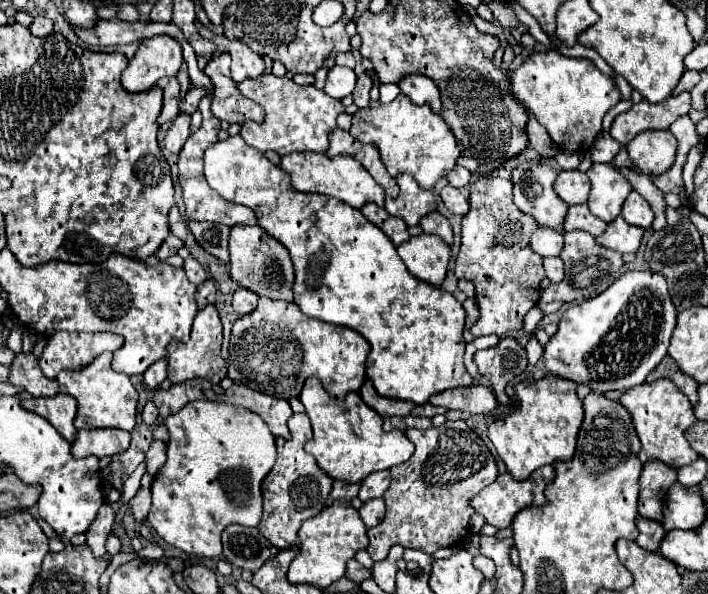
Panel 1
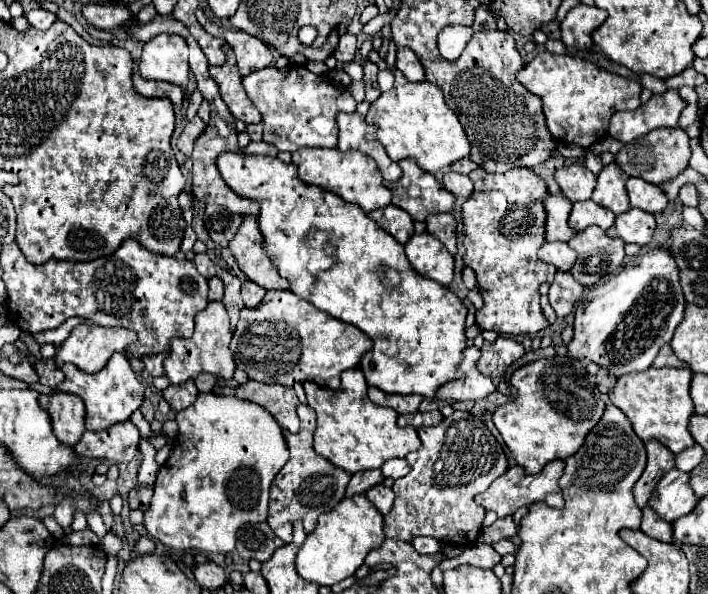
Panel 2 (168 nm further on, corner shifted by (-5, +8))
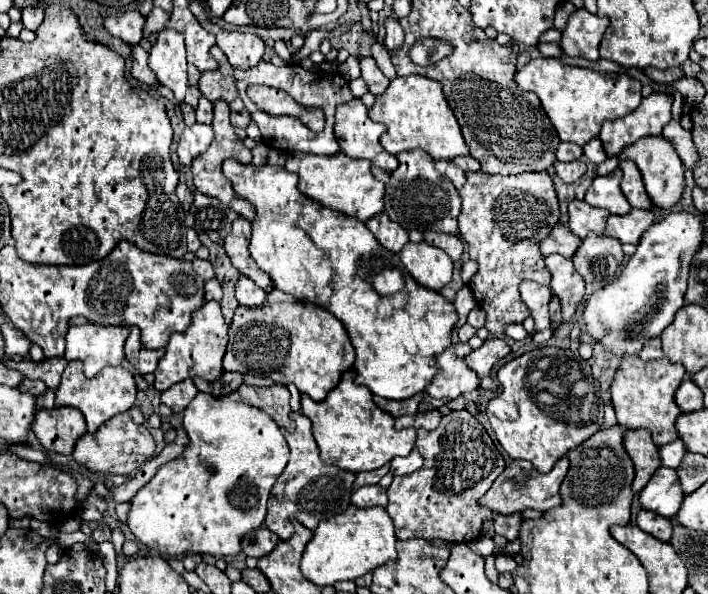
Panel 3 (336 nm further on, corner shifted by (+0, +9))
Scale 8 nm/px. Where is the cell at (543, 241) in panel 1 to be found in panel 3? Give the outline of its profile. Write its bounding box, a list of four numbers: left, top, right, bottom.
[544,256,584,322]

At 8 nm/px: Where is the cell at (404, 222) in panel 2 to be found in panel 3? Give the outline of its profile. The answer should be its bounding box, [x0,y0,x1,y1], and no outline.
[366,212,408,252]

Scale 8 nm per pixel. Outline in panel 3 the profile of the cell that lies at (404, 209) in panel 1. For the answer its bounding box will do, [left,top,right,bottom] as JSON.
[384,150,460,236]

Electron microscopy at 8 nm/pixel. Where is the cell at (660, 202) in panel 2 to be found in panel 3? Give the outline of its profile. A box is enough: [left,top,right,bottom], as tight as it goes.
[620,160,650,210]

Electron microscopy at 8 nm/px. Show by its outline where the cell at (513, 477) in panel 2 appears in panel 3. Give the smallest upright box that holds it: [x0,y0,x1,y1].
[480,456,568,514]

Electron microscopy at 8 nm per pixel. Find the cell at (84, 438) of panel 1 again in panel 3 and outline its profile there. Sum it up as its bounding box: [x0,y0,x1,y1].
[72,412,156,474]

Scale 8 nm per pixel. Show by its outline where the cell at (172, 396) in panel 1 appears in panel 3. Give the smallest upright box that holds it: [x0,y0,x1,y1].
[162,380,198,412]

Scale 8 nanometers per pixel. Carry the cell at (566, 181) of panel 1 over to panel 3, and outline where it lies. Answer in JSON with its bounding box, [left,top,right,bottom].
[554,160,586,184]

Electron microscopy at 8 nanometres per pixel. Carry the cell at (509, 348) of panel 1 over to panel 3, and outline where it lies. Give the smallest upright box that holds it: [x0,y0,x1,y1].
[464,338,510,390]

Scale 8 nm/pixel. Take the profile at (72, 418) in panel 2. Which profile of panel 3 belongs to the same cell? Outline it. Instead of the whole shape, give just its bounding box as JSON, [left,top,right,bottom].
[32,408,86,454]

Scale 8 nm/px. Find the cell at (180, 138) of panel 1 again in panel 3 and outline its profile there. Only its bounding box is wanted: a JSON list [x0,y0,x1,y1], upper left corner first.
[178,124,214,166]

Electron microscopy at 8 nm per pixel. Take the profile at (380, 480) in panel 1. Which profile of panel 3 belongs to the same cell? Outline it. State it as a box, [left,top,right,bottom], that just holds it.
[390,448,424,476]

